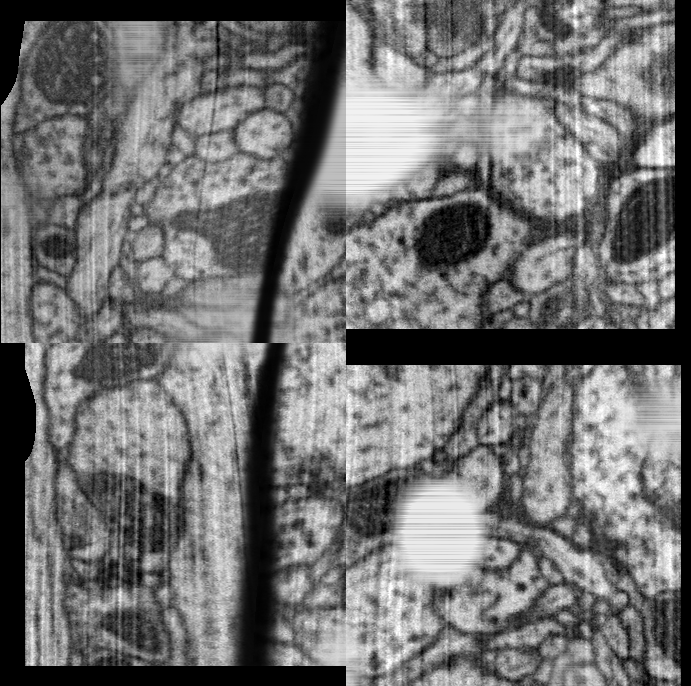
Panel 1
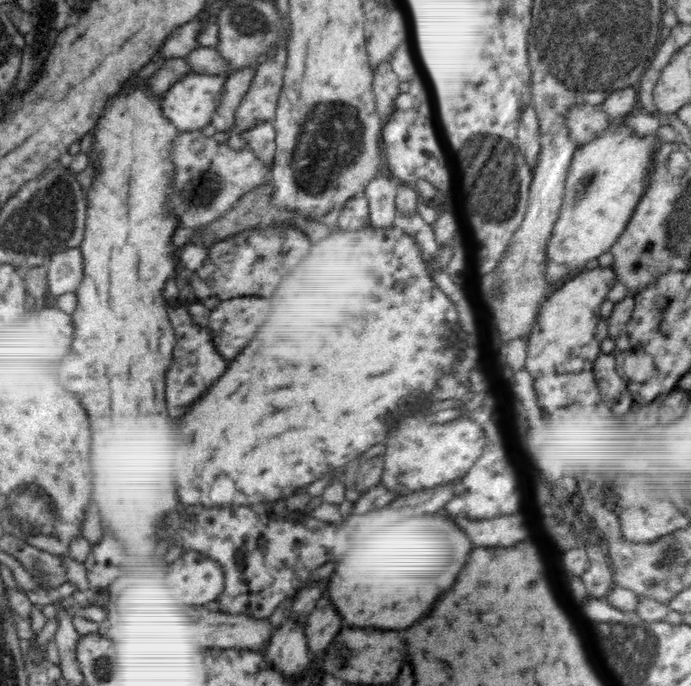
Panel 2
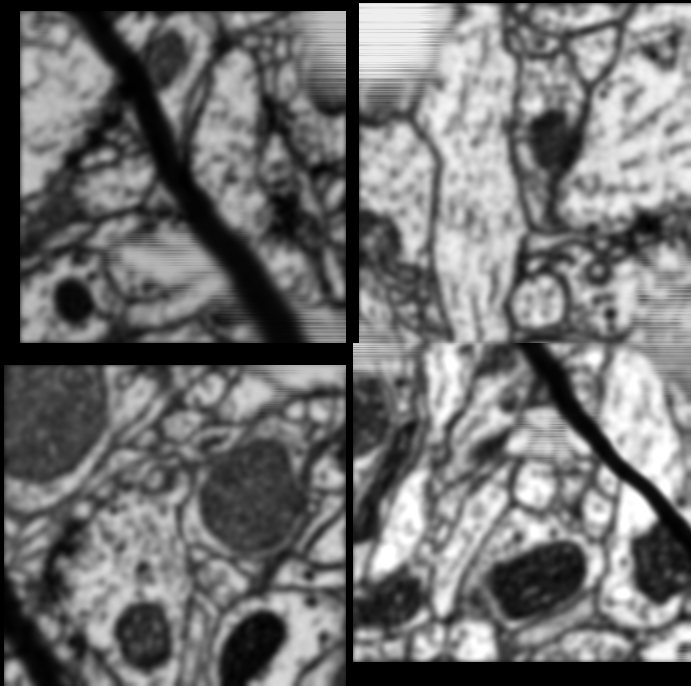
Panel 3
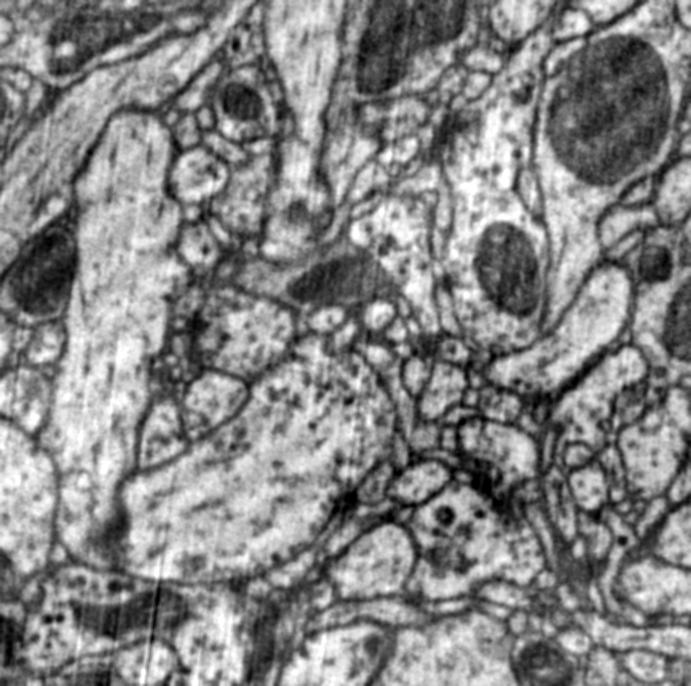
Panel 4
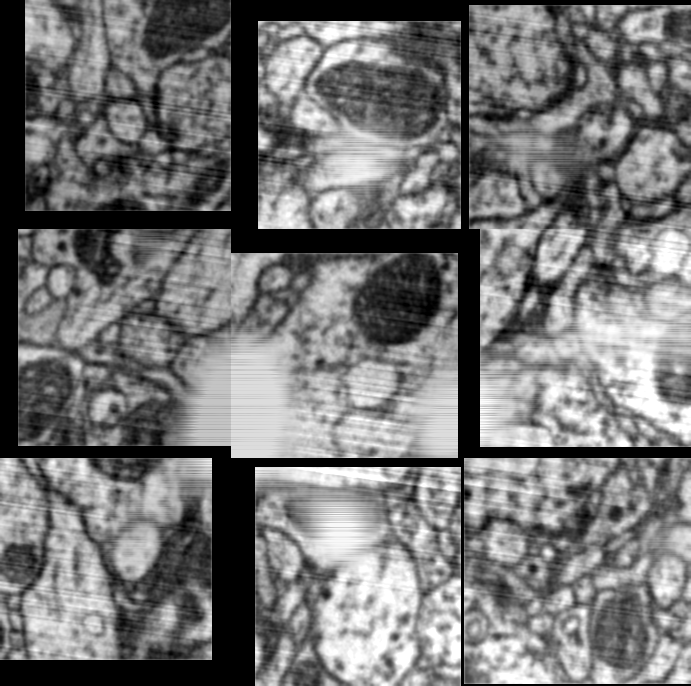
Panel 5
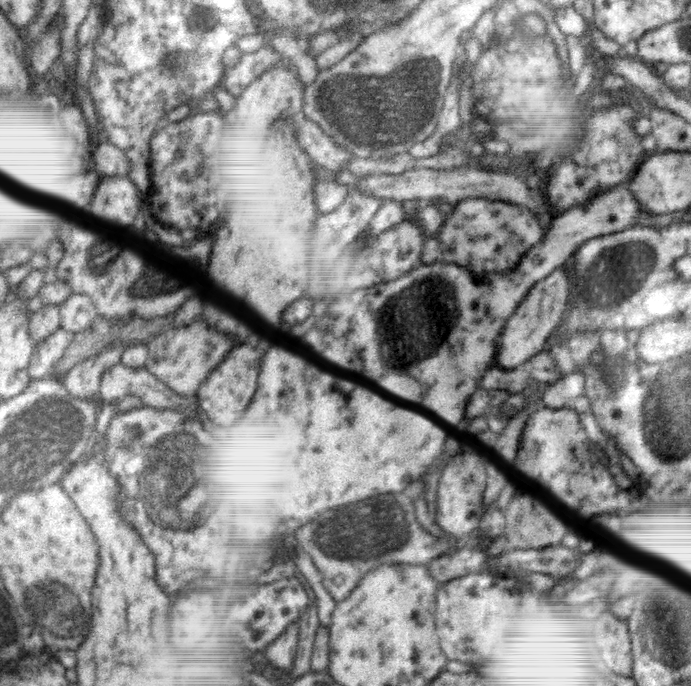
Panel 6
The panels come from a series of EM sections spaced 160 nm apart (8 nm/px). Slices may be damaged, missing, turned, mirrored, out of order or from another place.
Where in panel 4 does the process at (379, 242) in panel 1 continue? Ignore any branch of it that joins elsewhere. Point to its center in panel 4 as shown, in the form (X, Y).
(258, 491)

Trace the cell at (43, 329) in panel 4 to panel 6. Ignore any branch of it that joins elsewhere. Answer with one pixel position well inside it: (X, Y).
(78, 313)

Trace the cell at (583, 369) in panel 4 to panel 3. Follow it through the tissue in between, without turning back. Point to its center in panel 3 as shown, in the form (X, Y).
(264, 644)

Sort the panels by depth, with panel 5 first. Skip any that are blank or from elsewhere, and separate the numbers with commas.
5, 6, 1, 3, 2, 4

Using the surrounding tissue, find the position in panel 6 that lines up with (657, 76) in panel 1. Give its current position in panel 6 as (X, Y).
(605, 140)

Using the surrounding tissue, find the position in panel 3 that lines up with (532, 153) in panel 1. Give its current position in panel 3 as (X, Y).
(128, 598)

